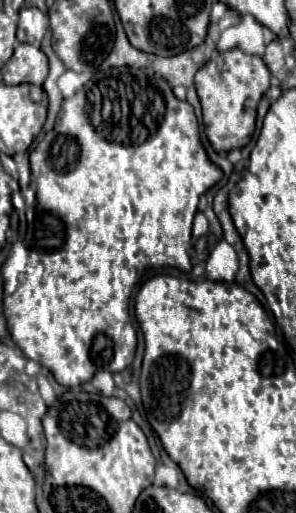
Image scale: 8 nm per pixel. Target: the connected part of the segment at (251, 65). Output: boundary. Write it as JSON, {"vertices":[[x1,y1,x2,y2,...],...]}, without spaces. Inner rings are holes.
{"vertices":[[240,49,218,53,218,59,210,59,198,69,194,83,202,103,204,131,216,151,242,149,250,143,256,129,256,109,264,91,270,87,270,77,272,75,262,57,248,55]]}

